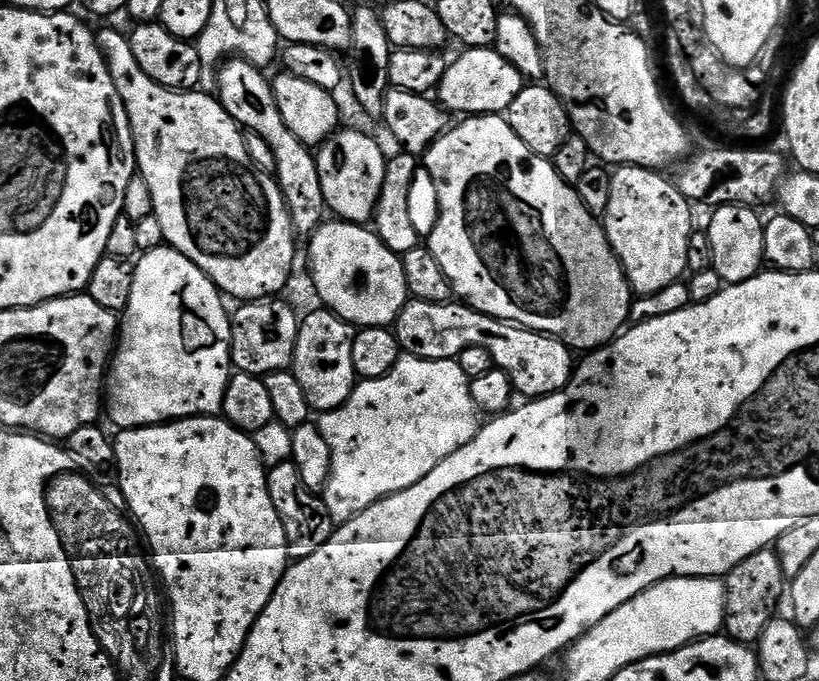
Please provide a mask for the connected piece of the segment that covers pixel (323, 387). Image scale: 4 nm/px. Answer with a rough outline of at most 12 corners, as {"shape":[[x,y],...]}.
{"shape":[[301,319],[290,371],[313,413],[356,389],[353,325]]}

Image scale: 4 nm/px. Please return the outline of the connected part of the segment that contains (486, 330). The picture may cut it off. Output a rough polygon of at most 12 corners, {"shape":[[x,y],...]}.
{"shape":[[409,299],[401,349],[481,348],[524,398],[561,392],[573,349],[464,302]]}

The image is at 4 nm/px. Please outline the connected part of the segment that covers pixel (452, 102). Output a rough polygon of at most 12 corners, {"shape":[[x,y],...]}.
{"shape":[[495,47],[449,63],[438,100],[449,113],[507,113],[526,86]]}

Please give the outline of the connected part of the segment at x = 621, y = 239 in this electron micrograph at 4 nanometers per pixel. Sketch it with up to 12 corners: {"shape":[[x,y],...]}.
{"shape":[[659,171],[612,172],[602,223],[636,296],[688,272],[692,208]]}

